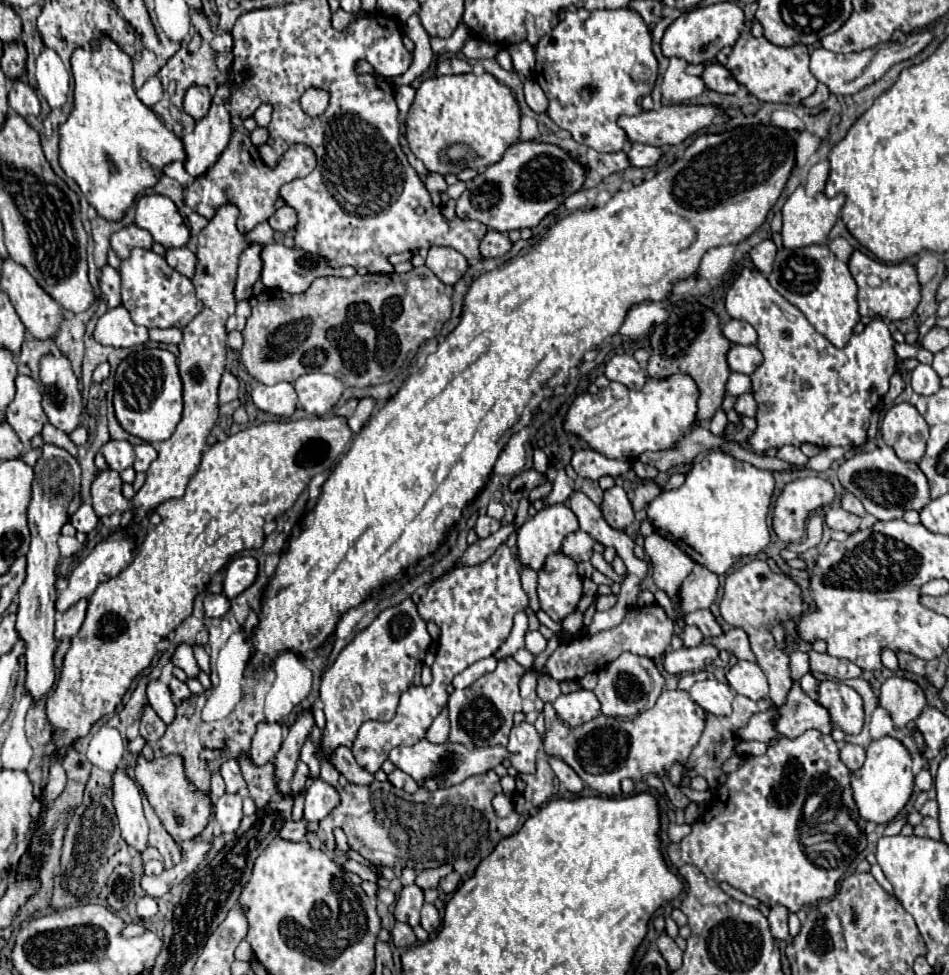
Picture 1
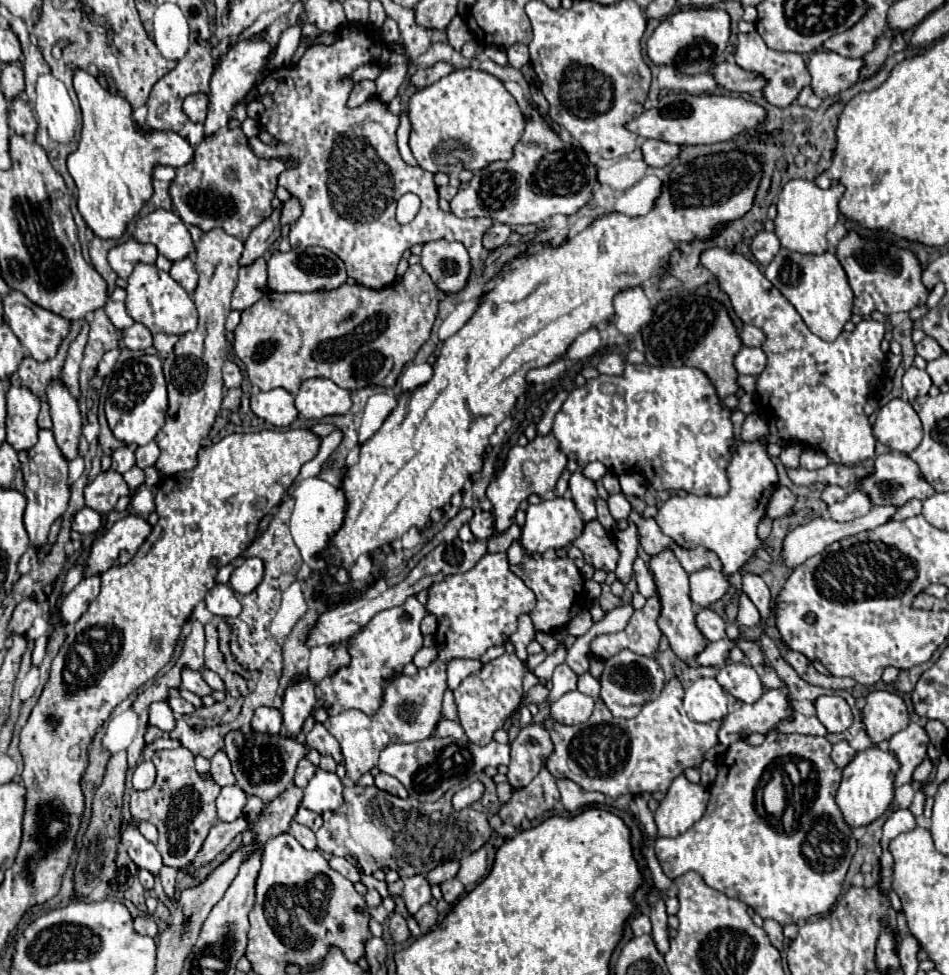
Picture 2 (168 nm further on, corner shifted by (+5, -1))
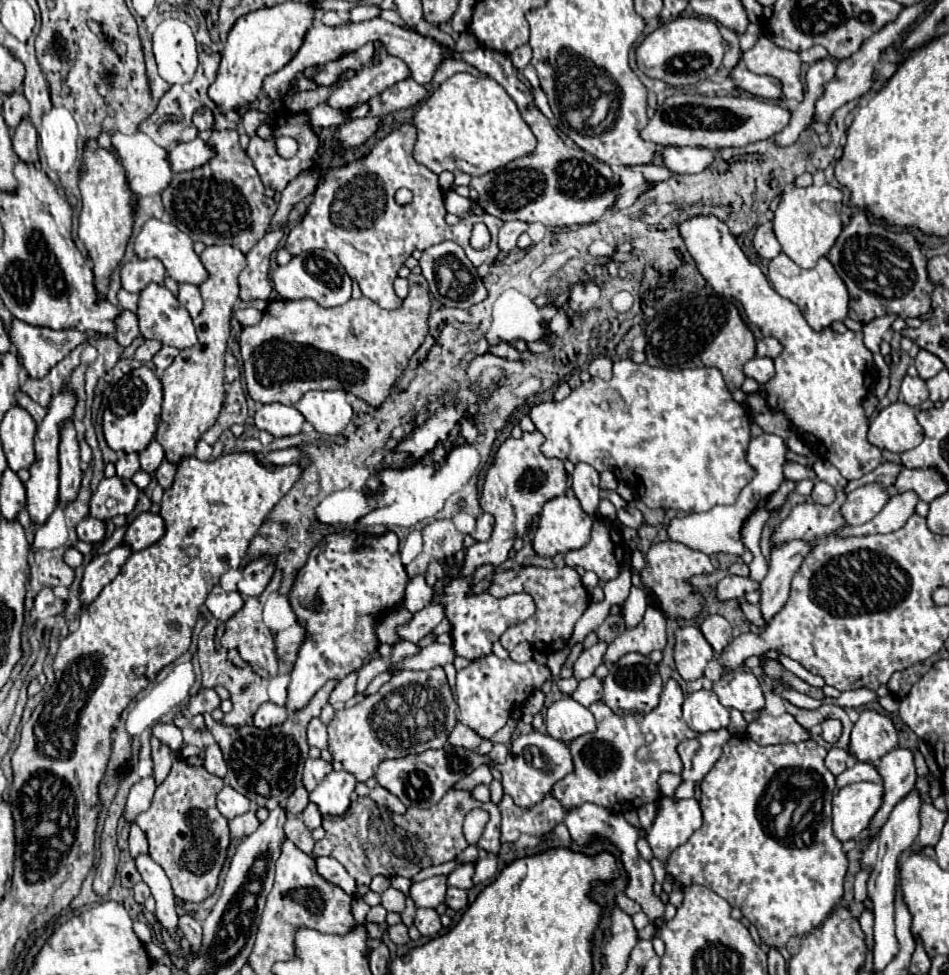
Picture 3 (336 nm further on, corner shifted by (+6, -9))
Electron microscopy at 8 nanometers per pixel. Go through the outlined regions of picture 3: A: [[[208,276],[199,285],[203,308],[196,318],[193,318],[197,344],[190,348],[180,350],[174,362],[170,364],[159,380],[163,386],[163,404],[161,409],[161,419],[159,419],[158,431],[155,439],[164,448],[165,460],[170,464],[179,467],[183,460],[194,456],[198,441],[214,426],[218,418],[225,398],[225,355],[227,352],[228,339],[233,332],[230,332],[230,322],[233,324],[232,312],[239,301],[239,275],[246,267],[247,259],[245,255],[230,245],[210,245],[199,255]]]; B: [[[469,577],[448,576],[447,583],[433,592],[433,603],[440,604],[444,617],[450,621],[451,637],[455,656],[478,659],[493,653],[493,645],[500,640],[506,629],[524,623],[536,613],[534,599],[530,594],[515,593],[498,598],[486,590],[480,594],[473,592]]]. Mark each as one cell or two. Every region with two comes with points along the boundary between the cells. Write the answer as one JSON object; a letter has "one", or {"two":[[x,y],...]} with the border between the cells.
{"A":"one","B":"one"}

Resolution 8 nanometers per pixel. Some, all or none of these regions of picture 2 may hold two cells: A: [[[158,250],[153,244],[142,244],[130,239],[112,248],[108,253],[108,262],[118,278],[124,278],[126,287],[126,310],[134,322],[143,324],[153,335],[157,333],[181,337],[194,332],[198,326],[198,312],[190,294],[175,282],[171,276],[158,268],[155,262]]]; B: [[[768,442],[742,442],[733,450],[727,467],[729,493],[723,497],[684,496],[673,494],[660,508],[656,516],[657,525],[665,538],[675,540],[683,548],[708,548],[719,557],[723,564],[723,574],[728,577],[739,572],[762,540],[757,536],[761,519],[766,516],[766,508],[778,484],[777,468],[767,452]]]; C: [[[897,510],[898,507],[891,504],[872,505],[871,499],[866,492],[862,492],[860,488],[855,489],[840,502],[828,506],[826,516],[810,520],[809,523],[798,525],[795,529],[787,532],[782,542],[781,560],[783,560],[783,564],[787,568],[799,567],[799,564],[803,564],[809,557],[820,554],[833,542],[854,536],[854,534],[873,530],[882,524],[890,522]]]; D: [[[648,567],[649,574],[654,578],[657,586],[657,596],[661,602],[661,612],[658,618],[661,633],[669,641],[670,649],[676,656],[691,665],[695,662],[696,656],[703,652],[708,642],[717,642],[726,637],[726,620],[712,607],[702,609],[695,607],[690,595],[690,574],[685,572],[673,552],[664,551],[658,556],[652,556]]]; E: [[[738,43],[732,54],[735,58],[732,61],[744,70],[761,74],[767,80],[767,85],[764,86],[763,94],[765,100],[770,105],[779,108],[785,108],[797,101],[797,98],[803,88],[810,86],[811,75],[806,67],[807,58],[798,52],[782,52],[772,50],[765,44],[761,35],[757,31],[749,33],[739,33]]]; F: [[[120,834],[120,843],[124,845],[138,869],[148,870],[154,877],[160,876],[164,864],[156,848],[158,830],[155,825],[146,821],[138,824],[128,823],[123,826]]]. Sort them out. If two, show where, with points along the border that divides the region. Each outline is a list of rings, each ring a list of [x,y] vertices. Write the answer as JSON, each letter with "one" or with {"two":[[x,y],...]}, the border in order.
{"A":{"two":[[154,265],[152,263],[139,262],[132,269],[126,281]]},"B":"one","C":{"two":[[872,505],[862,516],[848,521],[837,521],[826,515]]},"D":{"two":[[697,608],[695,611],[695,622],[702,635],[708,641]]},"E":"one","F":{"two":[[137,824],[138,831],[155,845]]}}

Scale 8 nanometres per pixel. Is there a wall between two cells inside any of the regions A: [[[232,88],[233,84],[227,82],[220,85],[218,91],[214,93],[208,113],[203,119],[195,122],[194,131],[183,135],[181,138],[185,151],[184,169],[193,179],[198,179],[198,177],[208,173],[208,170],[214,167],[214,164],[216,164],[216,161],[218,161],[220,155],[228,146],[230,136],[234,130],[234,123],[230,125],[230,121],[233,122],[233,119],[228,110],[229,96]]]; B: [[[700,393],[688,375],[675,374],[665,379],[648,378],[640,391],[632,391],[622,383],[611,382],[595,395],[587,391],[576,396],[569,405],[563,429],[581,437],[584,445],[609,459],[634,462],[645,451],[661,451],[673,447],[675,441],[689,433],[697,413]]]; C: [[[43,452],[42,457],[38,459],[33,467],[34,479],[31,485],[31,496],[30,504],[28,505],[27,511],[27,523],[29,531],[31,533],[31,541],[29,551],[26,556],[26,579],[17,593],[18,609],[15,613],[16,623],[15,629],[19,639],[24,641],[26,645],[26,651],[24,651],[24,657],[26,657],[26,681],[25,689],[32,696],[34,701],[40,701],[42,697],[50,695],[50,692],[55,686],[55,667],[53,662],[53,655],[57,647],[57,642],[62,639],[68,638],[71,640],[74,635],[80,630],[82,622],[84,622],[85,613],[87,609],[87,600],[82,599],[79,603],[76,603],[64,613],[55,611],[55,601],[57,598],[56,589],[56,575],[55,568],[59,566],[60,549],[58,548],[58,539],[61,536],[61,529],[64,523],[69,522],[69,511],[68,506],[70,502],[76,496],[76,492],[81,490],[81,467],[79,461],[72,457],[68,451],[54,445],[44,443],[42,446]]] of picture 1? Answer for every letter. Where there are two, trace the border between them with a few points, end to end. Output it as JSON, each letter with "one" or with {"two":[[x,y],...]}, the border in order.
{"A":"one","B":"one","C":{"two":[[56,613],[54,617],[54,637],[57,641]]}}

